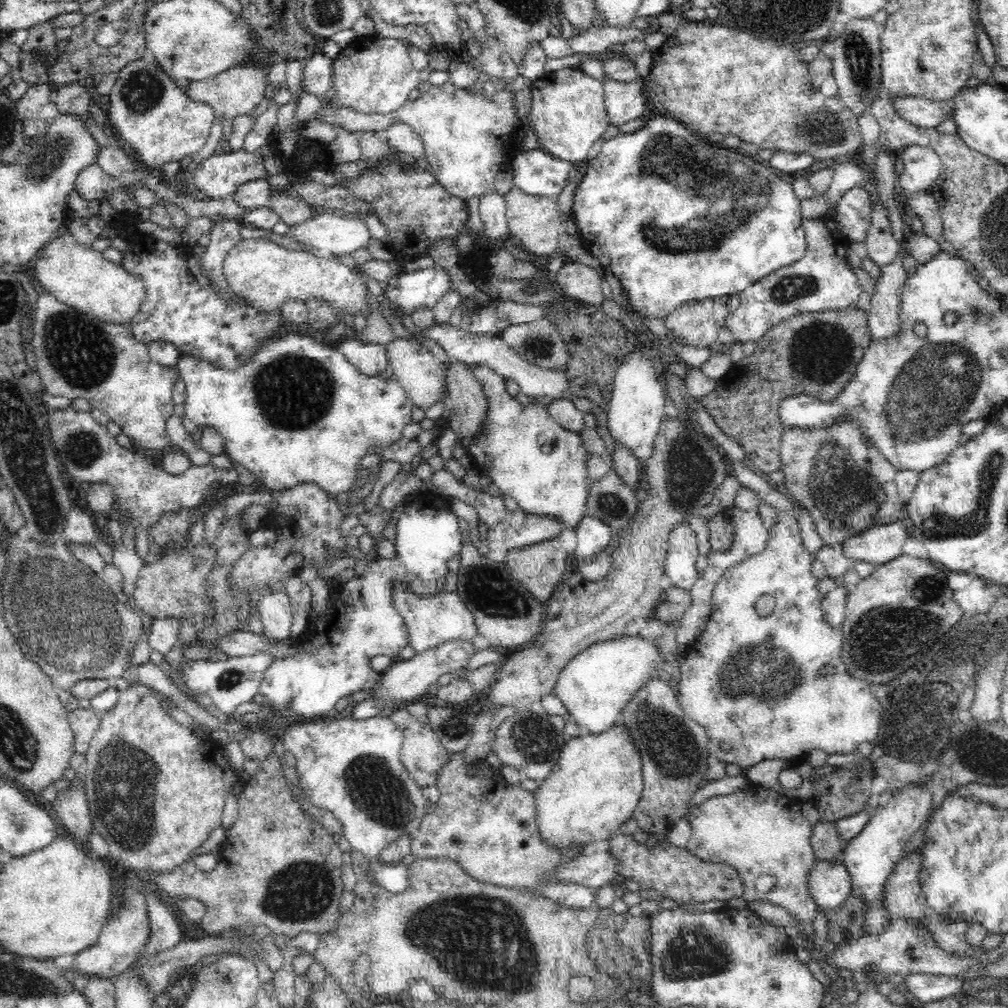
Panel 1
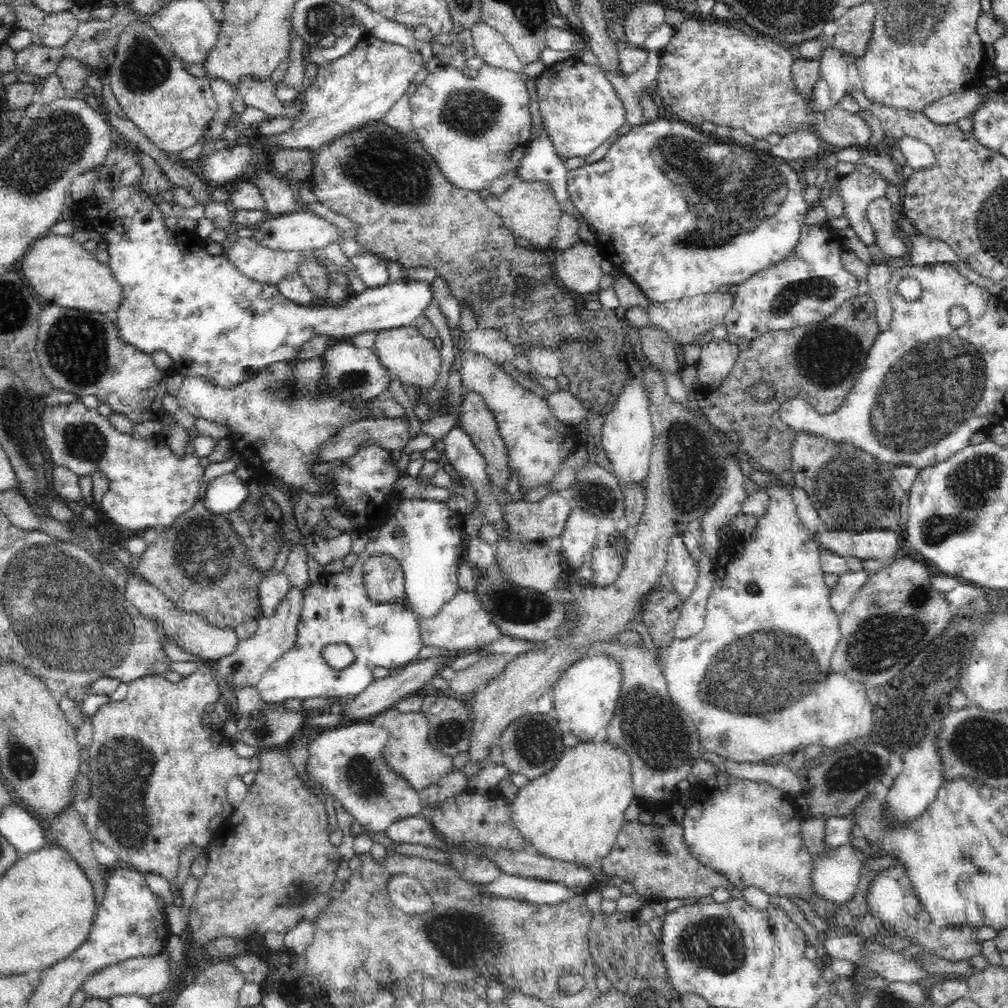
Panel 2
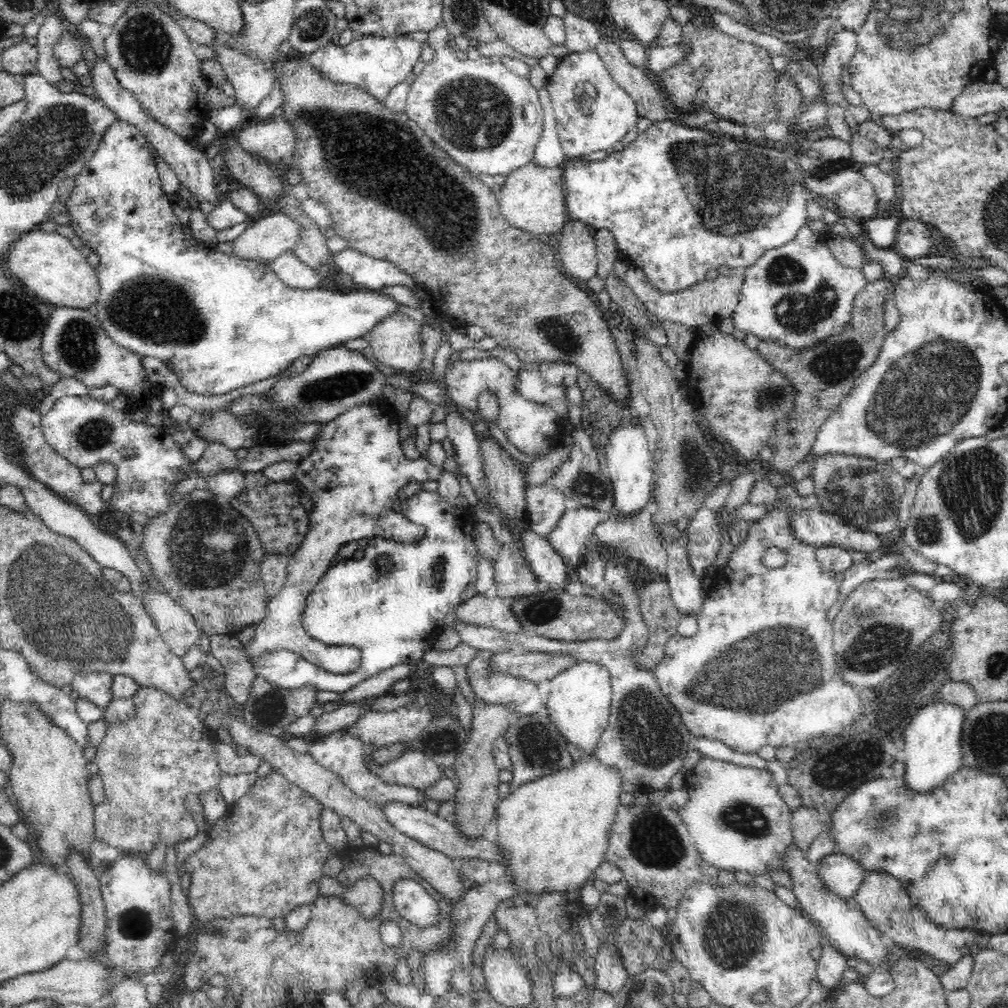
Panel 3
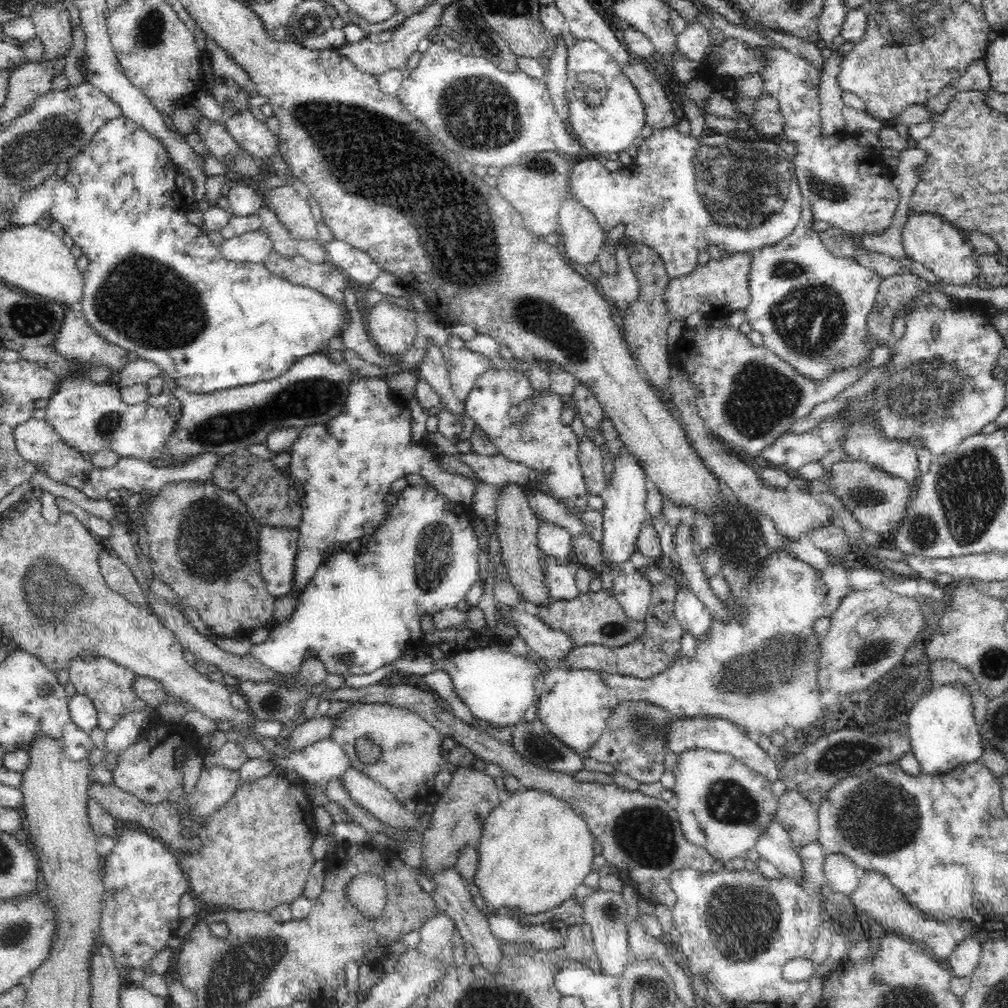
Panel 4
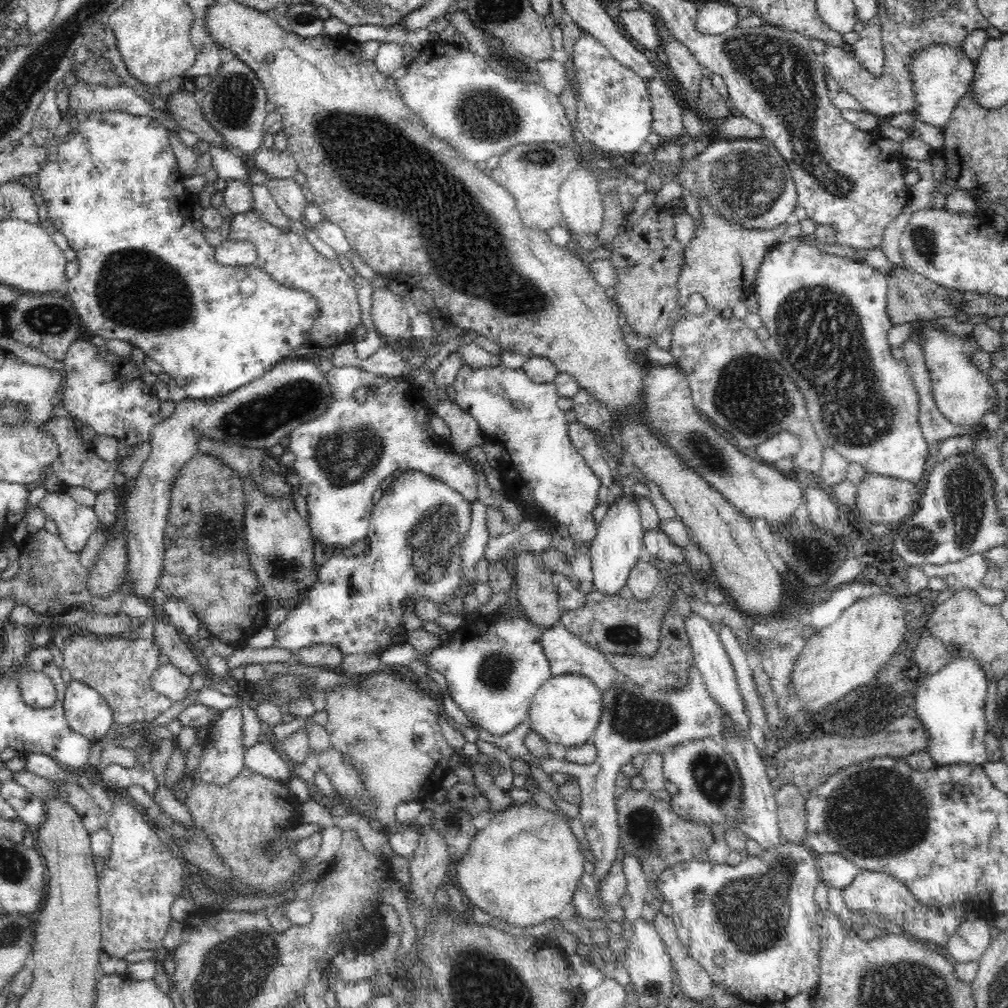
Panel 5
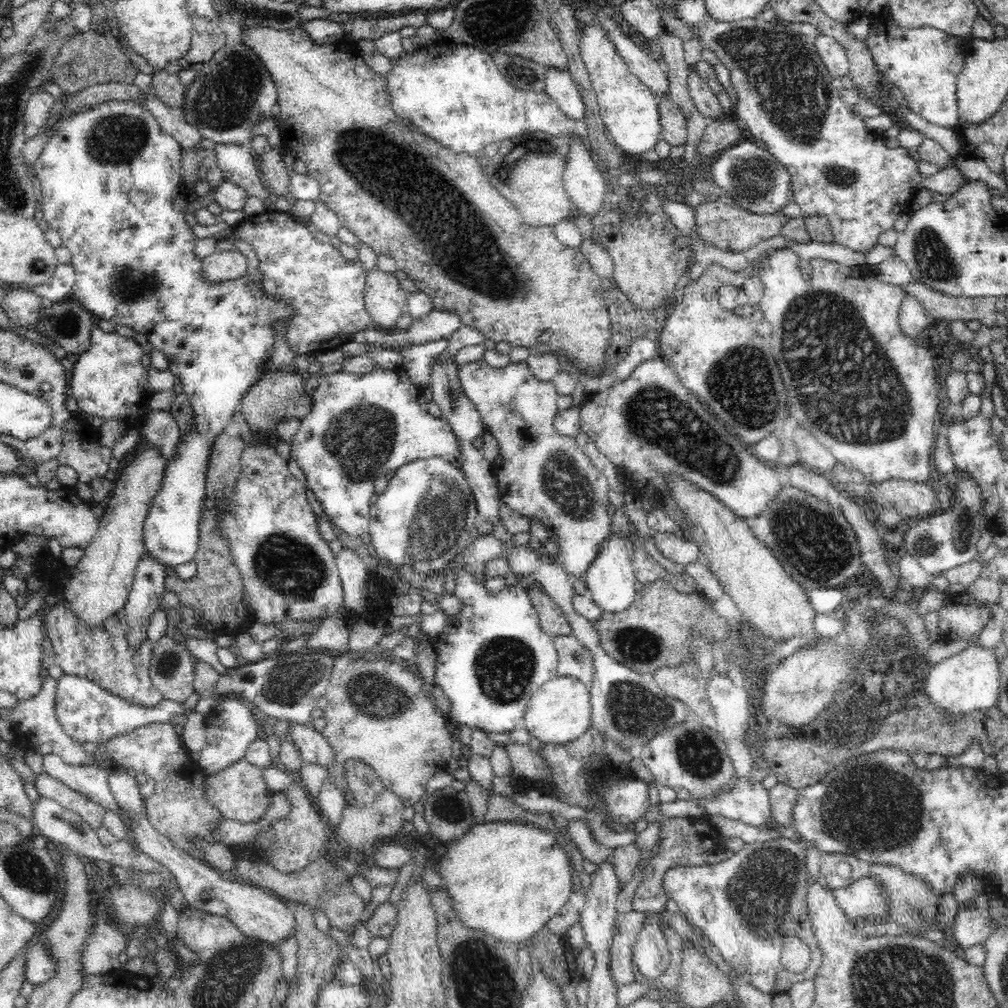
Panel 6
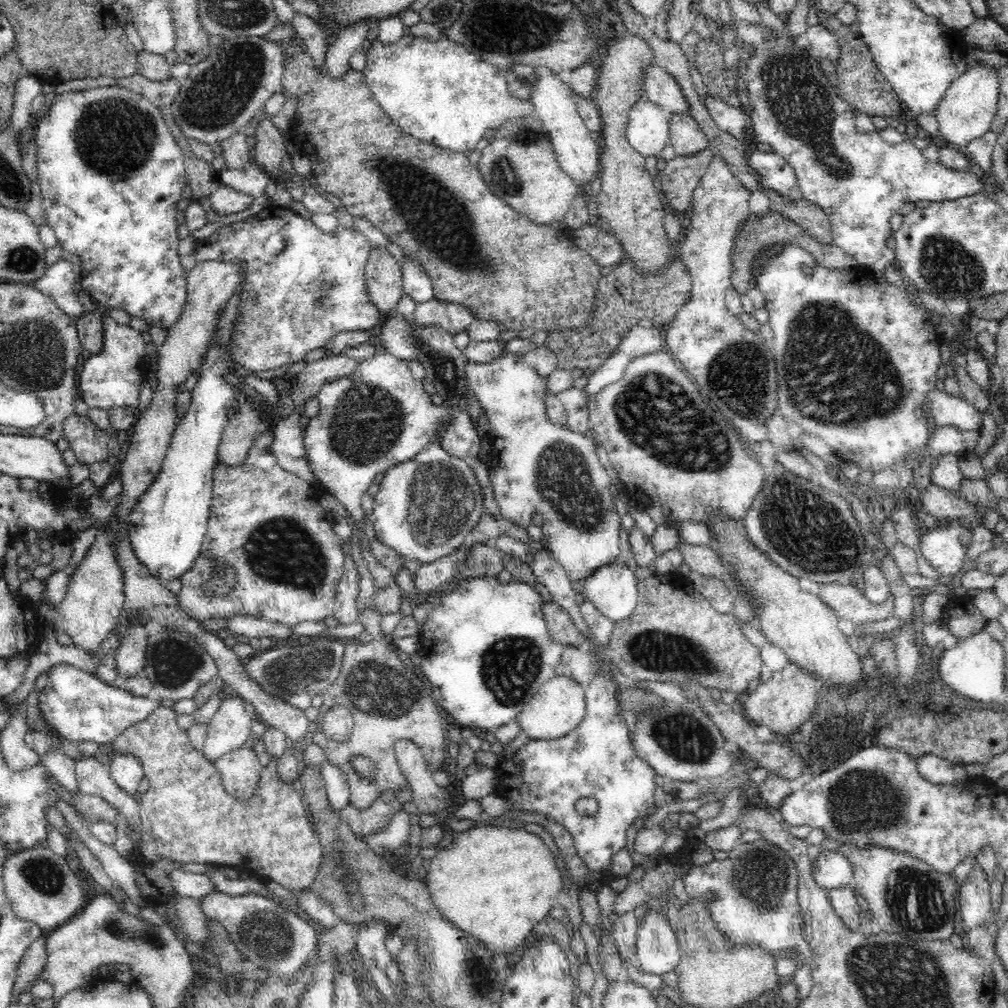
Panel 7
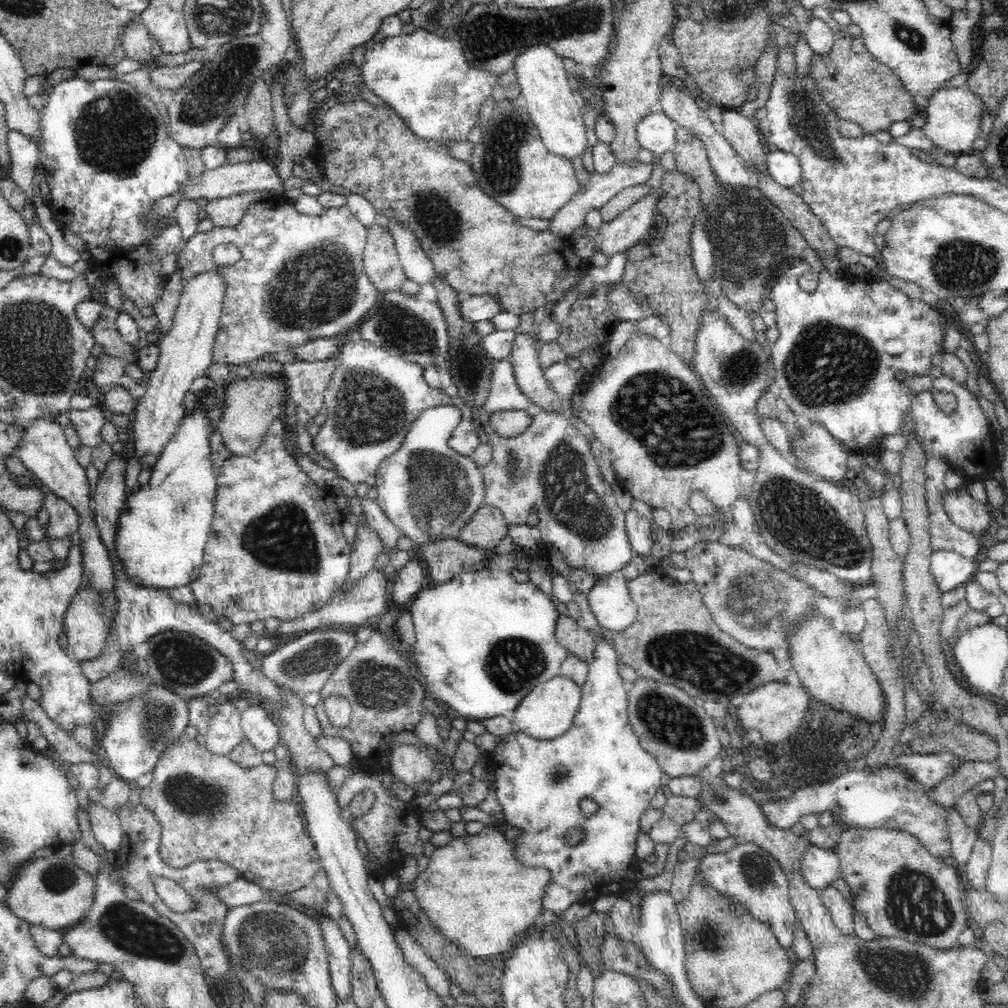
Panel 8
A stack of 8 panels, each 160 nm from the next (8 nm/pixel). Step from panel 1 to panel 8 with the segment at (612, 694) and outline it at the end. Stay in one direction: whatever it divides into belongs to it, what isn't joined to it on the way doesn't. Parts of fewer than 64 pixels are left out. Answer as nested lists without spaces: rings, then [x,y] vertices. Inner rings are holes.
[[[560,675],[534,686],[511,715],[511,732],[524,733],[538,740],[562,736],[572,726],[574,717],[580,708],[581,694],[581,687],[572,679]]]

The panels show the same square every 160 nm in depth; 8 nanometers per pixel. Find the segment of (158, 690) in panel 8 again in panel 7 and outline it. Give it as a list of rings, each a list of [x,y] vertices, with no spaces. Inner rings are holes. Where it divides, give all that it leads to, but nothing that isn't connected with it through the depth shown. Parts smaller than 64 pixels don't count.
[[[111,753],[109,764],[110,778],[130,796],[137,796],[139,793],[138,784],[145,775],[141,762],[137,756],[131,754]]]

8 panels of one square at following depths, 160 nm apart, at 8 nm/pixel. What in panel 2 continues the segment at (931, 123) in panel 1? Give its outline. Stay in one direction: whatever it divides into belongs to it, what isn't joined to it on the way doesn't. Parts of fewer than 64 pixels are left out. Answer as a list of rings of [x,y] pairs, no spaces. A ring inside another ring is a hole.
[[[973,85],[955,93],[950,93],[938,98],[932,104],[923,108],[934,124],[952,124],[960,118],[970,117],[971,114],[985,101],[985,85]]]

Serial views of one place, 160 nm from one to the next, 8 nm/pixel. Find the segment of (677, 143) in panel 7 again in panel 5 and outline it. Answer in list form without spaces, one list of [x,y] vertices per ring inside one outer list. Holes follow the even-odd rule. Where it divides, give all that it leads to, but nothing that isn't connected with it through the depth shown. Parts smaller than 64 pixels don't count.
[[[660,76],[646,81],[653,114],[651,130],[664,140],[677,139],[685,128],[682,107],[674,99],[673,88],[666,85]]]

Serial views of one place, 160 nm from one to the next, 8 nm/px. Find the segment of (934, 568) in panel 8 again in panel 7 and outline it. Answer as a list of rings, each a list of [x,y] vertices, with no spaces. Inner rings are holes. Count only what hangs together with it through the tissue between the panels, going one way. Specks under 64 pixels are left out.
[[[958,520],[948,521],[948,524],[941,524],[938,527],[929,529],[925,535],[919,538],[919,547],[922,556],[936,570],[936,572],[949,575],[952,574],[956,578],[959,576],[959,570],[962,568],[967,559],[967,547],[972,542],[972,532],[970,526],[965,526],[964,522]]]

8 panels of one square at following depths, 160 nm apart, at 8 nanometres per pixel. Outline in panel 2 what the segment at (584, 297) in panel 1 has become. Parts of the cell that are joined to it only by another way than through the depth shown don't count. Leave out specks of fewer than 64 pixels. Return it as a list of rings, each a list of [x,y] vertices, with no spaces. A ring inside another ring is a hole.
[[[576,240],[570,248],[556,252],[554,274],[564,290],[582,297],[585,294],[599,292],[603,256],[594,245],[582,245]]]

